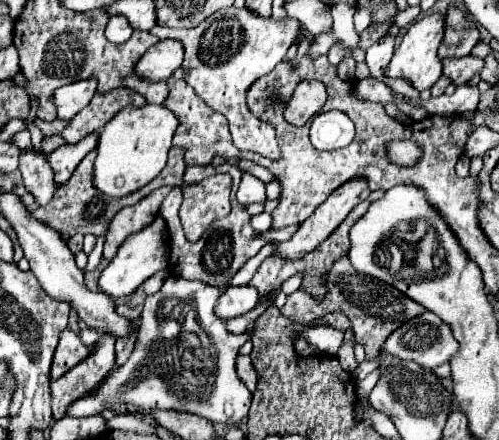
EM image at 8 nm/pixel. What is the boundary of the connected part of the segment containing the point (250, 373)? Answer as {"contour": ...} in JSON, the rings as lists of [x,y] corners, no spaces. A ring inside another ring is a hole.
{"contour":[[[238,356],[238,358],[236,358],[236,372],[238,372],[238,378],[246,384],[246,388],[254,394],[258,378],[256,378],[256,370],[254,370],[254,366],[252,366],[250,356]]]}

